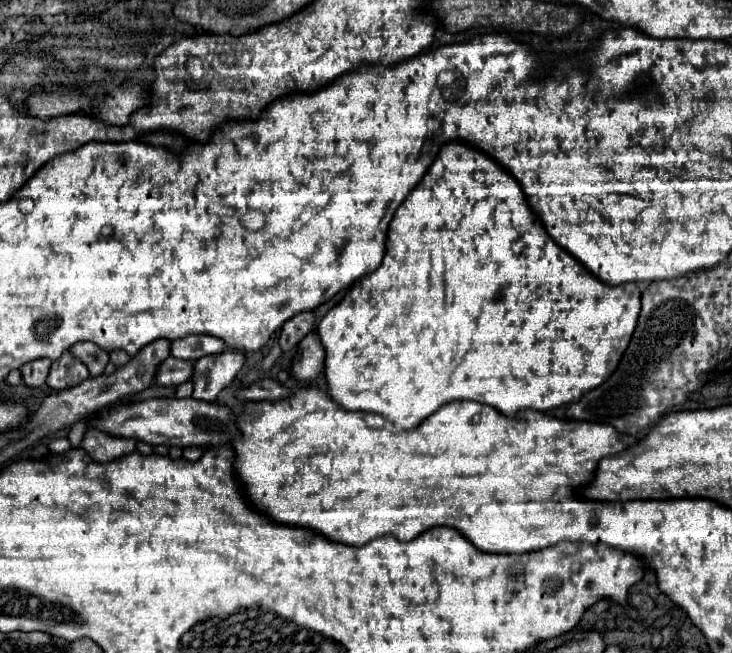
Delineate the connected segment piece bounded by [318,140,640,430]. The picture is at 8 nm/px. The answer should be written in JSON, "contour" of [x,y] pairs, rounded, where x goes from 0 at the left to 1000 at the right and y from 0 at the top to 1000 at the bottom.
{"contour":[[[617,214],[604,221],[596,245],[582,263],[582,273],[563,291],[563,297],[549,309],[541,322],[530,361],[527,361],[527,386],[519,410],[514,417],[492,426],[434,496],[434,515],[443,530],[443,576],[448,588],[451,609],[470,628],[492,628],[492,631],[511,631],[519,634],[555,658],[571,655],[590,631],[601,622],[620,616],[620,613],[648,613],[656,619],[667,619],[689,631],[691,637],[705,637],[716,625],[727,628],[754,628],[770,619],[781,619],[792,613],[792,606],[814,591],[820,591],[844,560],[863,508],[869,502],[874,478],[874,447],[869,435],[852,438],[831,438],[820,432],[792,398],[787,398],[779,386],[770,386],[754,361],[749,361],[740,337],[730,331],[727,319],[721,319],[721,303],[710,288],[708,276],[699,273],[678,245],[669,245],[667,236],[656,233],[653,227],[631,217]]]}

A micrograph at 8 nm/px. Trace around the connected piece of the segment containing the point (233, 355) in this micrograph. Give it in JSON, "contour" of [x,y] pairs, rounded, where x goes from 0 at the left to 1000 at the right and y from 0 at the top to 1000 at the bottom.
{"contour":[[[301,539],[295,545],[279,545],[265,554],[265,603],[268,613],[295,613],[295,606],[320,582],[333,557],[328,539]]]}

